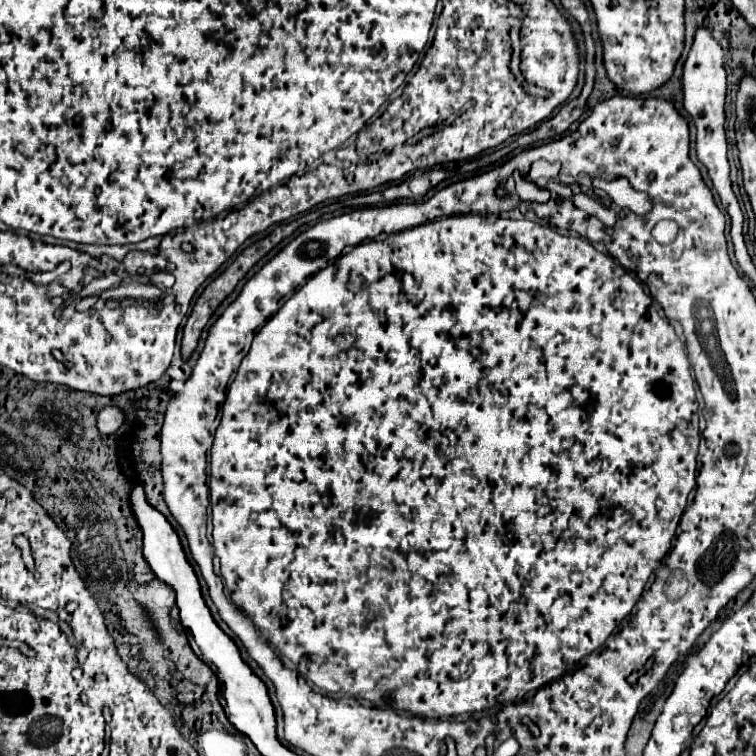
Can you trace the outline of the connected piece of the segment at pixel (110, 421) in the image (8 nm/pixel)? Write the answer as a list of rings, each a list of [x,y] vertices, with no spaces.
[[[105,406],[97,414],[97,430],[105,436],[115,434],[123,426],[123,422],[125,422],[125,414],[119,406]]]

